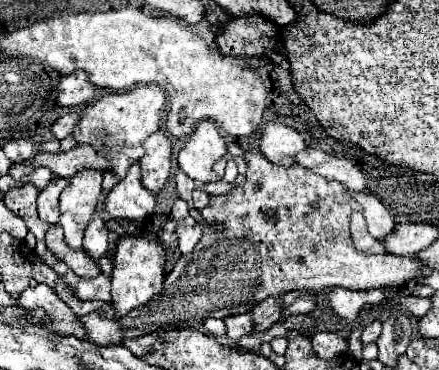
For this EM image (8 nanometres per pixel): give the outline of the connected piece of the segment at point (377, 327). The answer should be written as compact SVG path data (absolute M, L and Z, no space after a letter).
M373 320L371 324L367 324L361 332L361 340L363 342L375 342L381 334L381 320Z

